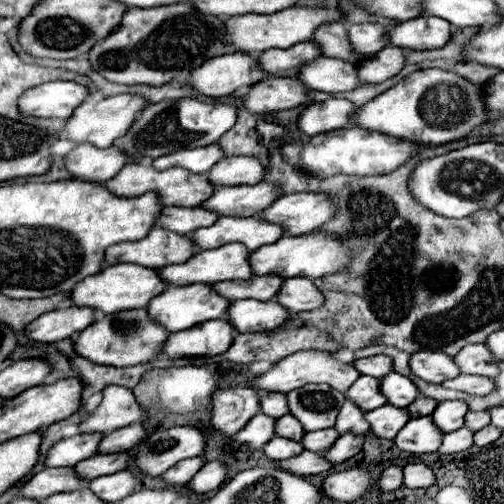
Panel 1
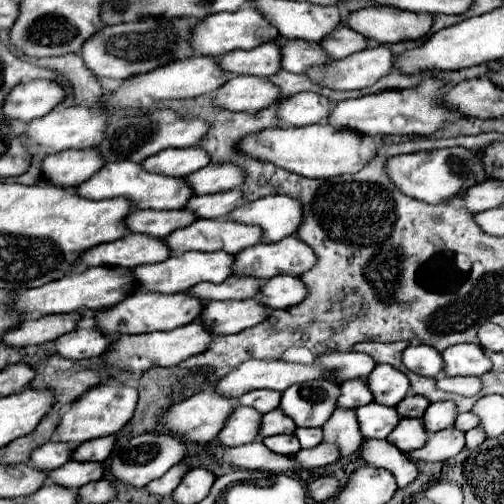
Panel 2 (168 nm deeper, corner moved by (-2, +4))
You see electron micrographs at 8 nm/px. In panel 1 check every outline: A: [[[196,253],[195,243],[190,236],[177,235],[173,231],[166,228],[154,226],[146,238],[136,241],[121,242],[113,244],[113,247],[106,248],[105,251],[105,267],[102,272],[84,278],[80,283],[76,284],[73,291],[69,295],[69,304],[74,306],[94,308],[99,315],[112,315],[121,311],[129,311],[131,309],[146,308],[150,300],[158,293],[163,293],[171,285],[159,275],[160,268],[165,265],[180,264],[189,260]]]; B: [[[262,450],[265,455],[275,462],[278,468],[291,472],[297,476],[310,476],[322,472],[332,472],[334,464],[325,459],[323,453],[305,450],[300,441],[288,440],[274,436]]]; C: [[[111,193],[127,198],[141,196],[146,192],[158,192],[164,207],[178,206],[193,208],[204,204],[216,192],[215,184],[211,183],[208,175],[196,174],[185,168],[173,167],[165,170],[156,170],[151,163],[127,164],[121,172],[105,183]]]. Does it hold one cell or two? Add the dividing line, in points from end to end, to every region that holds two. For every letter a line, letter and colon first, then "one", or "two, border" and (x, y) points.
A: two, border (105, 265), (132, 262), (158, 270)
B: two, border (304, 451), (289, 457), (275, 462)
C: one

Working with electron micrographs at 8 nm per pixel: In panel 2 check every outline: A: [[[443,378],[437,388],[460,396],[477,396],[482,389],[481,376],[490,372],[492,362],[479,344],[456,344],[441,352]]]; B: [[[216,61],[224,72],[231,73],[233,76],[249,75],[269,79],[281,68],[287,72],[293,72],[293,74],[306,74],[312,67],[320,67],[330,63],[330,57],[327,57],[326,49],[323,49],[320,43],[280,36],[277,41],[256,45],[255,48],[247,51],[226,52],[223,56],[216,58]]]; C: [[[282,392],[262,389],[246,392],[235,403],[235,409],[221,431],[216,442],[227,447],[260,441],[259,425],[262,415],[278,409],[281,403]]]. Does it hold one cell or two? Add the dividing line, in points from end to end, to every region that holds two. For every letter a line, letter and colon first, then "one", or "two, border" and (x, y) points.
A: two, border (445, 376), (473, 375), (480, 377)
B: two, border (277, 41), (281, 51), (282, 67)
C: two, border (235, 403), (253, 407), (261, 415)

